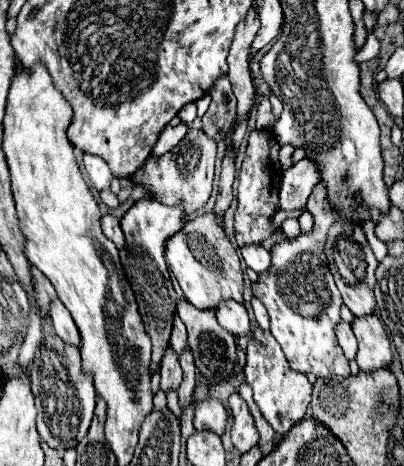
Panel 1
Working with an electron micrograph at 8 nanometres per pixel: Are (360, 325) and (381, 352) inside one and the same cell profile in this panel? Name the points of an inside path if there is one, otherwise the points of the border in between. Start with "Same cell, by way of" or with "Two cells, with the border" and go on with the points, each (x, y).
Same cell, by way of (372, 340)

